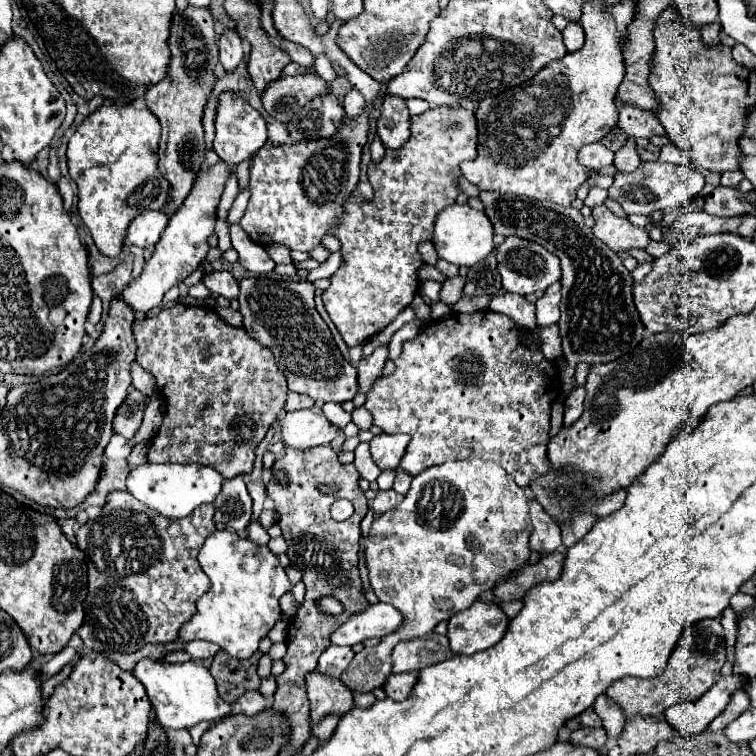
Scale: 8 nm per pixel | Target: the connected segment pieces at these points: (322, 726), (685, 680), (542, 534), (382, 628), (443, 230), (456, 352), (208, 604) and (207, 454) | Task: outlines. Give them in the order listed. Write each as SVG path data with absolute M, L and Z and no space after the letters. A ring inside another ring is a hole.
M330 716L328 720L322 720L322 722L314 728L312 734L322 736L322 738L330 738L332 732L334 732L334 728L336 728L336 724L338 724L338 720L340 720L340 718L336 718L336 716Z
M708 618L690 624L682 630L678 646L674 648L666 670L656 678L624 678L606 690L606 698L614 702L626 718L630 716L660 716L672 704L682 700L698 700L714 682L720 680L720 668L726 662L724 630L720 620Z
M528 500L528 504L534 526L534 532L530 536L530 550L540 556L548 556L562 546L562 530L556 520L552 520L552 516L548 516L540 508L540 504L536 504L536 500Z
M378 602L374 606L368 606L364 612L352 614L332 634L332 644L354 646L358 642L364 642L366 638L382 638L388 632L394 632L400 624L402 624L400 612L396 612L396 608L392 608L390 604Z
M452 204L448 208L444 208L438 218L436 218L436 228L434 228L434 238L432 244L438 252L440 258L456 264L456 266L466 266L472 268L478 262L482 262L492 250L494 250L494 242L492 242L492 224L488 220L488 216L484 216L484 212L470 208L468 204L460 206L460 204Z
M454 312L444 320L432 320L428 324L430 326L426 326L416 338L402 344L396 370L390 376L382 376L374 382L366 396L364 408L372 414L374 424L380 426L382 432L404 432L412 436L408 452L400 462L400 468L410 476L418 476L426 468L444 464L448 460L482 458L492 462L500 460L506 472L516 478L516 484L526 488L532 480L550 470L546 444L550 440L550 406L560 388L556 364L546 360L540 350L524 348L524 344L520 344L520 330L512 324L512 320L508 320L508 316L496 316L496 312ZM464 356L472 356L474 362L478 362L478 372L470 374L474 380L470 380L460 370Z
M230 530L208 536L200 548L198 562L212 586L198 600L196 616L180 628L180 640L208 640L238 660L250 658L258 650L260 640L280 620L280 598L292 590L282 564L268 546L258 546Z
M178 304L152 318L142 318L134 322L134 338L138 344L136 362L156 378L156 388L164 398L164 424L150 442L148 462L210 466L224 480L252 472L254 450L282 410L288 392L284 374L278 370L272 352L252 340L244 328L226 324L208 306Z

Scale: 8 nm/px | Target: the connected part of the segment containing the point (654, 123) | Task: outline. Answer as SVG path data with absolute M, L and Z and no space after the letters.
M620 104L620 118L618 118L618 128L638 140L638 138L652 138L654 134L666 136L662 124L658 122L658 118L652 112L644 112L640 108L628 106L628 104Z

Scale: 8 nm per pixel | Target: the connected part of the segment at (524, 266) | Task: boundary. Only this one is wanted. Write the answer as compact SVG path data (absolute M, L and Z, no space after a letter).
M508 236L502 242L502 246L498 246L496 260L498 260L498 272L502 276L504 290L512 292L512 294L526 296L526 294L532 294L536 290L546 290L548 286L552 286L562 276L560 260L554 254L550 254L540 244L532 244L528 240L516 238L516 236Z

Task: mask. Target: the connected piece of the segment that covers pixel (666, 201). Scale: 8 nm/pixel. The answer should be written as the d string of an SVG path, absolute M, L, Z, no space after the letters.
M642 162L636 172L630 172L628 176L614 176L614 184L608 190L610 198L618 200L626 214L650 214L654 210L666 210L666 208L680 208L690 204L696 196L700 196L700 190L704 188L704 176L690 166L678 166L678 164L666 164L666 162Z

